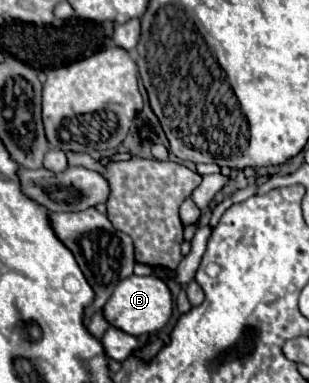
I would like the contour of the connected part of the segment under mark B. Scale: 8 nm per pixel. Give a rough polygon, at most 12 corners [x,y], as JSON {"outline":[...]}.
{"outline":[[156,275],[126,277],[104,305],[106,321],[134,337],[172,315]]}

